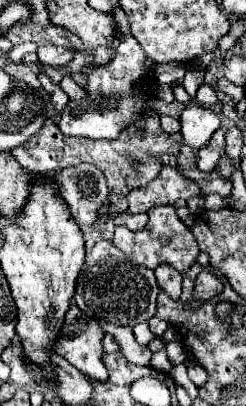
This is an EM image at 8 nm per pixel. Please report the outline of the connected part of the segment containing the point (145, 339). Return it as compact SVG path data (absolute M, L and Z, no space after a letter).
M144 321L144 323L138 323L136 327L134 327L134 337L136 337L136 341L140 343L140 345L148 345L150 341L154 341L154 339L162 339L160 335L154 335L152 331L150 331L150 325Z

